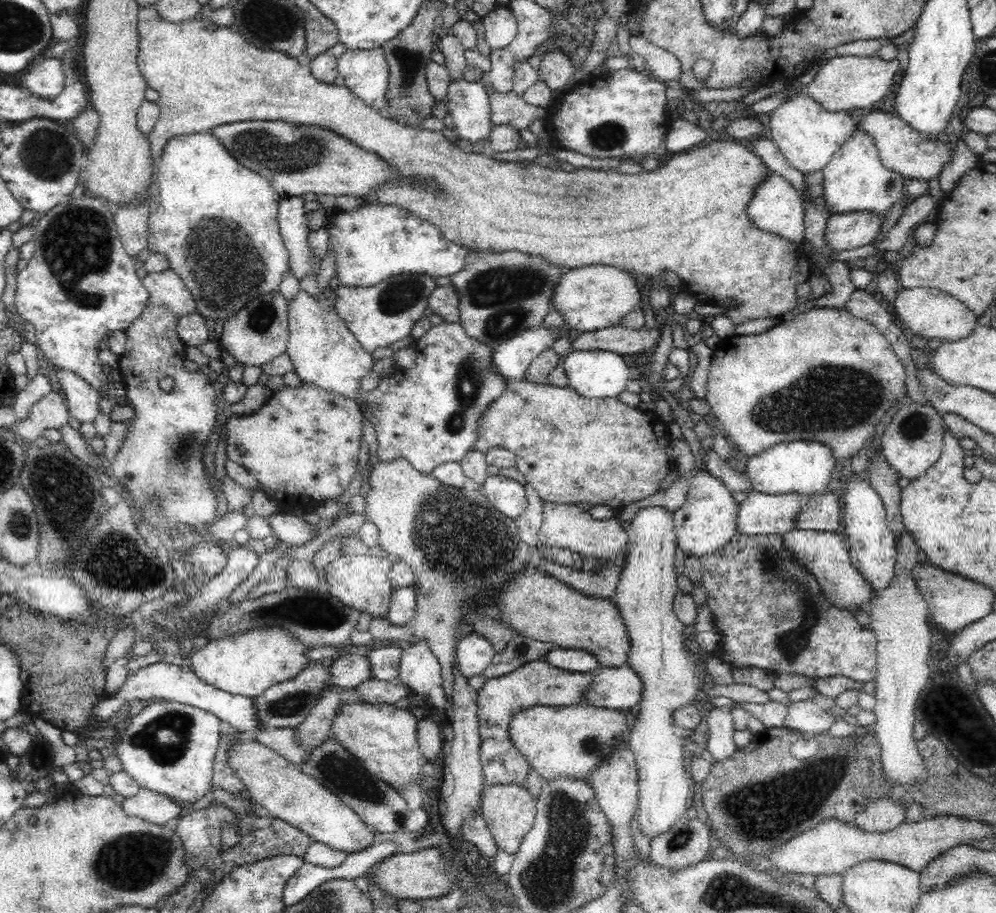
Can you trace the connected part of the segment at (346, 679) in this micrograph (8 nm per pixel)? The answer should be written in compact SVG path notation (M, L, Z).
M358 654L337 655L332 664L328 665L328 671L331 684L347 691L370 679L370 663L367 658Z

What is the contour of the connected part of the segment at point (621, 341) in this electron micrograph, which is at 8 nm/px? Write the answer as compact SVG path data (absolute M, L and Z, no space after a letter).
M616 325L608 328L601 328L594 332L579 333L579 336L574 337L571 340L570 348L566 355L570 351L595 351L596 349L602 349L602 351L610 351L614 353L622 354L638 354L638 352L644 352L650 350L656 342L658 343L661 337L661 327L654 329L641 329L634 330L628 329L624 325Z

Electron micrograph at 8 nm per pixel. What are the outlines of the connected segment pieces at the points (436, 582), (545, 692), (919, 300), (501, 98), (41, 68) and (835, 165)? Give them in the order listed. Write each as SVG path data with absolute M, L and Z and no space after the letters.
M398 459L395 461L390 461L389 463L380 461L377 466L371 471L370 475L370 491L368 492L366 508L366 520L372 522L379 531L379 547L388 555L394 555L397 557L397 561L404 562L411 569L411 572L415 577L415 584L412 588L415 588L416 595L416 610L415 615L408 624L404 626L396 626L392 624L388 618L373 618L370 624L369 630L374 635L376 642L382 640L389 640L390 642L396 640L404 640L410 645L418 644L420 640L426 642L429 645L430 651L434 654L434 657L440 663L440 674L442 677L442 689L447 700L451 701L451 696L453 695L453 688L455 683L455 648L459 642L460 636L464 633L470 632L470 624L474 617L485 617L486 614L495 612L495 598L502 594L502 590L506 588L506 584L510 584L510 580L514 580L516 576L524 574L526 568L530 568L529 562L531 560L531 549L520 539L517 532L517 527L515 526L515 521L501 514L498 509L496 509L490 501L484 496L480 491L466 490L462 487L461 489L442 485L440 481L436 480L432 474L428 476L418 473L408 460Z
M544 659L523 664L498 678L487 679L483 688L477 692L476 700L481 740L480 756L486 788L511 784L525 787L528 771L532 769L531 764L514 746L510 736L510 723L518 711L538 705L554 708L586 705L585 692L592 683L593 674L560 670L548 665Z
M918 287L911 289L902 288L892 305L894 318L903 328L910 328L913 334L924 338L940 338L943 342L960 340L968 336L979 323L978 318L962 303L944 291L930 287Z
M494 92L489 97L490 120L493 125L510 125L517 131L526 129L536 119L545 119L546 109L527 104L520 95Z
M56 58L33 62L25 79L25 89L40 98L57 98L66 86L66 73Z
M862 129L853 130L852 136L834 153L822 173L822 201L828 216L868 212L883 220L890 208L903 198L904 178L882 165L872 137L862 133Z

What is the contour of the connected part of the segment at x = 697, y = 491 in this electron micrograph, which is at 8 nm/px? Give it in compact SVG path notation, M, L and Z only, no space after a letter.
M700 470L691 480L686 502L674 511L675 540L684 557L704 560L704 556L722 549L737 532L738 508L731 490L718 477Z

